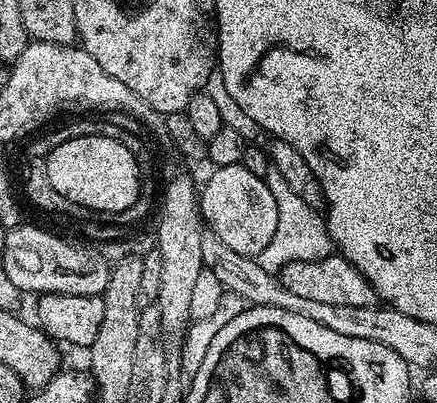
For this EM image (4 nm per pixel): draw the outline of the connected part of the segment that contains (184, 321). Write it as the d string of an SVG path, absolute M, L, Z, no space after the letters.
M173 177L169 186L159 197L161 218L157 221L157 241L155 247L163 259L163 272L159 279L157 307L162 316L162 327L168 344L180 346L185 339L185 330L191 324L191 291L203 268L203 250L199 244L203 222L199 206L199 189L189 177Z

